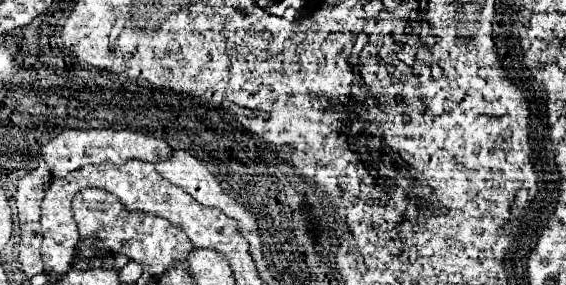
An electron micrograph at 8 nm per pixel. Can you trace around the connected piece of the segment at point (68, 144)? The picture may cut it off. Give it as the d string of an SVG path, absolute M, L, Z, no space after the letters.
M102 127L102 129L66 129L40 147L40 155L46 161L46 165L50 167L54 177L64 177L70 171L80 169L90 163L92 165L102 165L102 163L120 165L130 159L156 163L156 161L170 157L170 153L172 153L172 149L168 147L168 143L164 143L164 139L156 139L156 137L126 131L126 129L106 129L106 127Z

